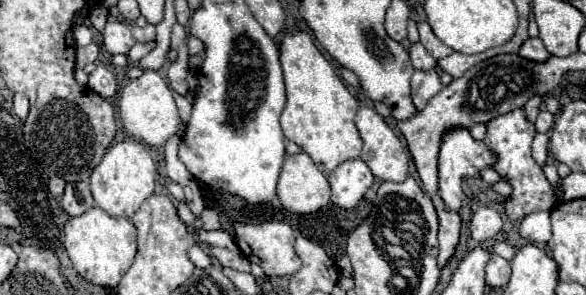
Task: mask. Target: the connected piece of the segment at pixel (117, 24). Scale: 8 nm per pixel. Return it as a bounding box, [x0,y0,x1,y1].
[103,17,135,55]

